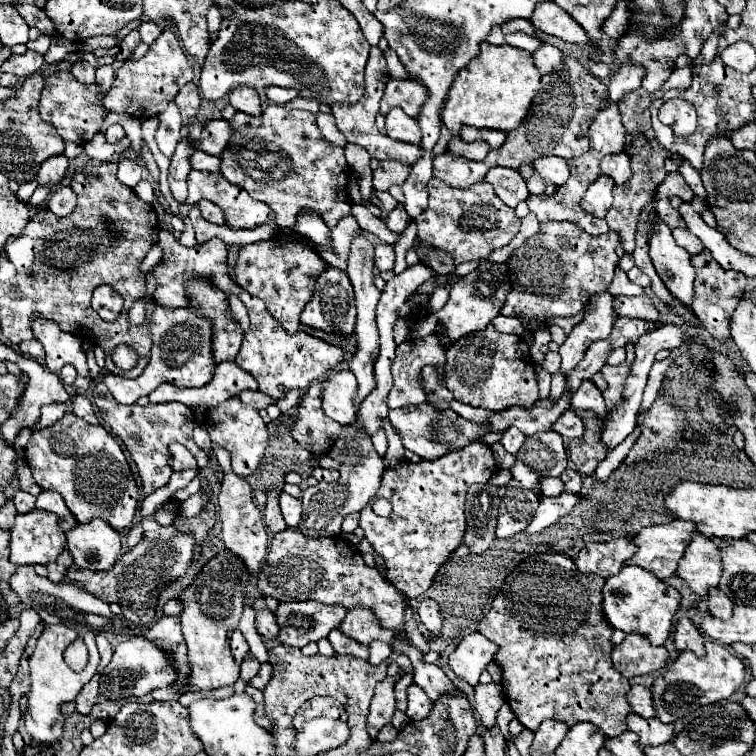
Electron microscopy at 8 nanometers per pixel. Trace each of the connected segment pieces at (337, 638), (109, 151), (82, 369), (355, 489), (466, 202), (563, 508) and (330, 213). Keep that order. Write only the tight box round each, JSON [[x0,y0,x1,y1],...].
[[328,629,368,659],[83,132,130,163],[32,317,88,373],[298,425,384,539],[416,177,520,265],[528,491,580,533],[220,105,350,231]]

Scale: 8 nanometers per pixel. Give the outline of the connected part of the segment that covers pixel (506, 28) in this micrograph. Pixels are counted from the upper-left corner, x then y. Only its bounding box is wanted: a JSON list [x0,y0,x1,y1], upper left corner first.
[502,19,539,38]

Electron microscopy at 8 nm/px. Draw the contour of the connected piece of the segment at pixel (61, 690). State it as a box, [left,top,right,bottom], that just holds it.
[24,625,100,745]

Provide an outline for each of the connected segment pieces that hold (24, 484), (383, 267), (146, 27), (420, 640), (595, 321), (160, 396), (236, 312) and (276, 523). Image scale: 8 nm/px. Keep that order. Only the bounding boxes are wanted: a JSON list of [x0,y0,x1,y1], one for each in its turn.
[[18,457,42,495],[374,243,394,271],[138,21,162,45],[406,597,430,653],[560,293,614,377],[148,361,258,409],[228,295,248,329],[264,489,286,533]]

